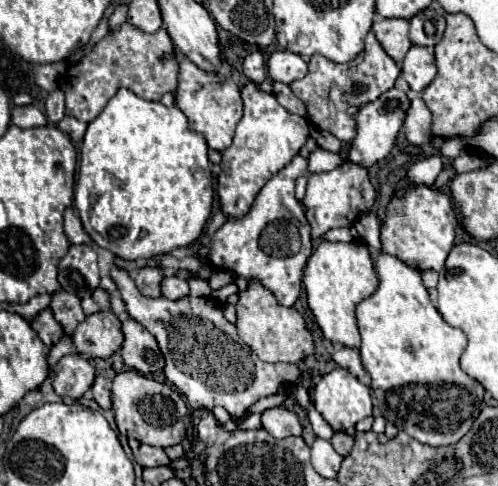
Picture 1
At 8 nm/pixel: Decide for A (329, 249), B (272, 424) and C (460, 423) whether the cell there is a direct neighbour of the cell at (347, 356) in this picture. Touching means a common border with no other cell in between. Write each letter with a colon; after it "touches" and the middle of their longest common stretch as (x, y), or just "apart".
A: touches (347, 347)
B: apart
C: touches (363, 366)

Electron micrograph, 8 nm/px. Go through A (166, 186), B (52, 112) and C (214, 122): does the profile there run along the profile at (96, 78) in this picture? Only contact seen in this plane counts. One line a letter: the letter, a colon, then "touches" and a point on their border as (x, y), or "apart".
A: touches (115, 93)
B: touches (64, 100)
C: touches (178, 70)

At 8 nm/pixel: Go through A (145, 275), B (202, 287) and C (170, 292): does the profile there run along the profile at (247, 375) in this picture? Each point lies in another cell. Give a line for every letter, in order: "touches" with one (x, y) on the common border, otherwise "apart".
A: touches (142, 293)
B: touches (199, 296)
C: touches (172, 299)

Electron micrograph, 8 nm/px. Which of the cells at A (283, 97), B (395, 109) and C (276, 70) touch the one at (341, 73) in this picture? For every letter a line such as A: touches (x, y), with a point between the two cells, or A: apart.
A: touches (299, 99)
B: touches (358, 108)
C: touches (303, 76)

